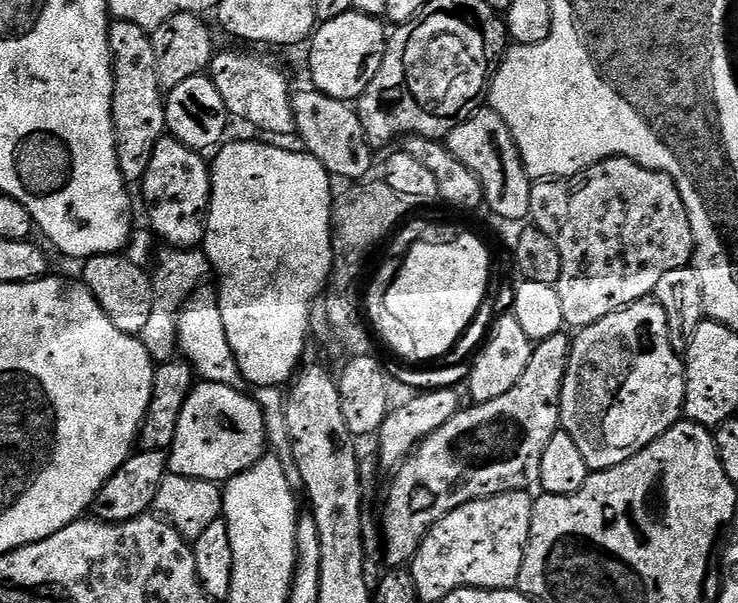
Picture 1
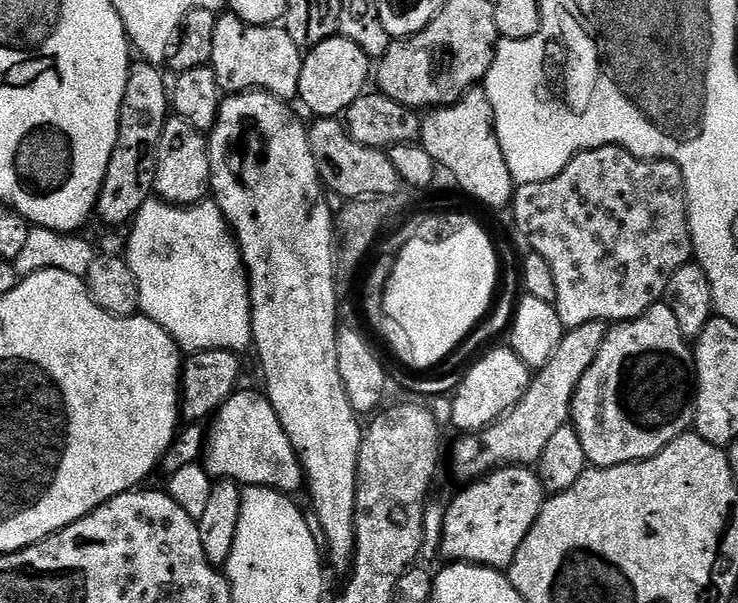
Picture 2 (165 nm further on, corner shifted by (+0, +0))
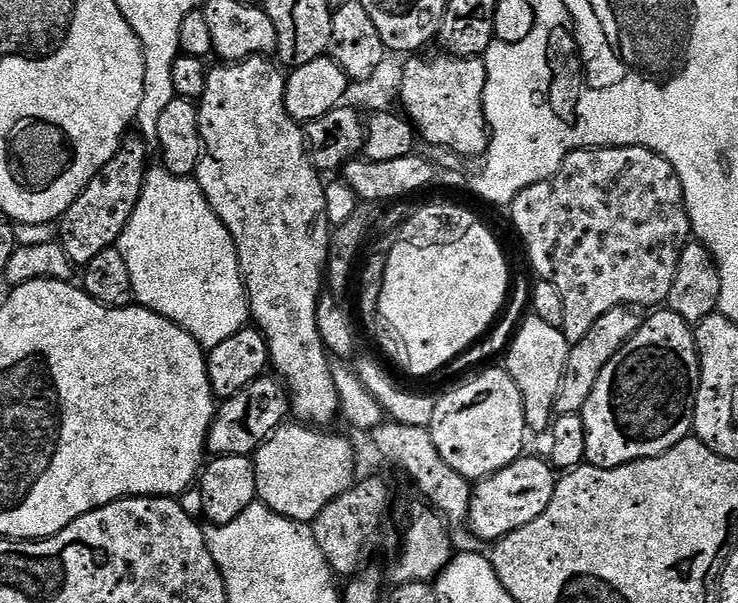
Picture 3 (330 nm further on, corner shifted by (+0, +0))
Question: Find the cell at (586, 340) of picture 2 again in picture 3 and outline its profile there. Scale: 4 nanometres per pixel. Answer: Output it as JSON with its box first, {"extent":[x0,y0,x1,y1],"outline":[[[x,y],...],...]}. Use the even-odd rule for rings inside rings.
{"extent":[556,306,642,415],"outline":[[[628,306],[615,308],[602,314],[602,318],[598,318],[598,322],[590,326],[582,342],[569,347],[564,384],[560,388],[559,396],[556,397],[556,412],[559,415],[583,413],[586,402],[590,398],[590,390],[594,390],[594,382],[598,382],[598,374],[602,374],[606,362],[610,362],[610,358],[614,358],[614,354],[618,354],[618,350],[622,350],[622,346],[630,342],[630,338],[634,338],[641,323],[642,316],[639,311]]]}

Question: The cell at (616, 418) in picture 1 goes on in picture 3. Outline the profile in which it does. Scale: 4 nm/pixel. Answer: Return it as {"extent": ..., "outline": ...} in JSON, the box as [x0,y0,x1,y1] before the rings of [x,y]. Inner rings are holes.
{"extent":[584,310,700,469],"outline":[[[656,310],[649,316],[652,317],[649,320],[647,317],[641,323],[634,338],[630,338],[630,342],[626,342],[622,350],[618,350],[618,354],[610,358],[610,362],[606,362],[602,374],[598,374],[598,382],[594,382],[594,390],[590,390],[590,398],[584,407],[584,459],[596,469],[617,468],[635,460],[657,456],[693,435],[696,391],[700,385],[700,355],[696,349],[693,325],[670,310]]]}

